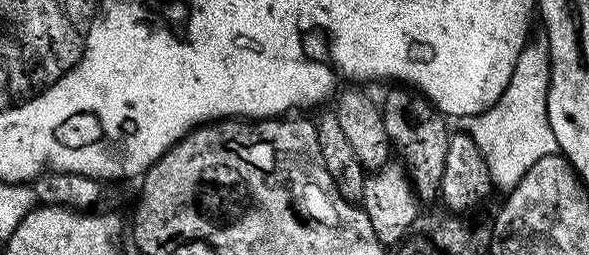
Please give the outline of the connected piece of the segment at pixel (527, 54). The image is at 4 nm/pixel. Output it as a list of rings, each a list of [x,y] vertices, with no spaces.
[[[530,41],[522,48],[520,57],[516,57],[512,77],[500,98],[487,111],[465,120],[465,130],[483,153],[493,186],[498,189],[513,189],[524,173],[528,173],[536,161],[540,161],[540,157],[548,157],[558,151],[552,125],[548,125],[548,67],[544,62],[543,44],[538,43]]]

